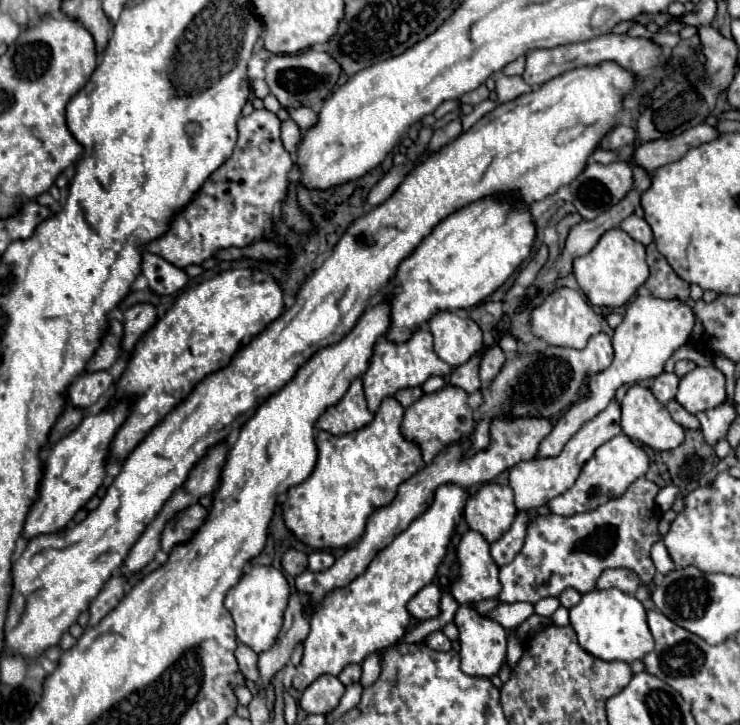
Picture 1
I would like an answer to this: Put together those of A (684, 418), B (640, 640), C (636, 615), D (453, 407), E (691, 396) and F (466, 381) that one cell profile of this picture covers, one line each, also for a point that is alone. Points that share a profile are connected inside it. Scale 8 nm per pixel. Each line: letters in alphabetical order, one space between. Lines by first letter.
A
B C
D
E
F

